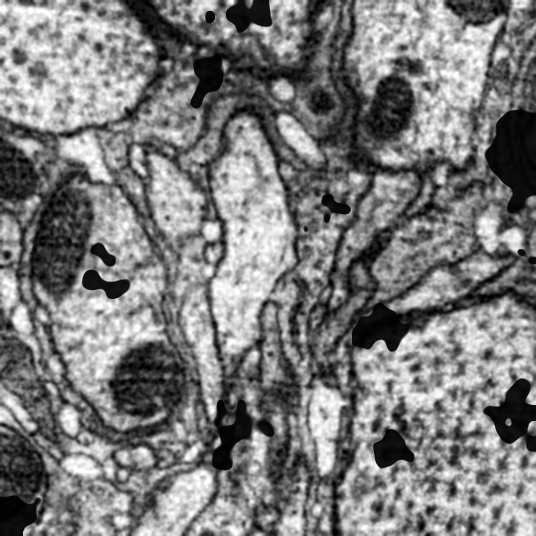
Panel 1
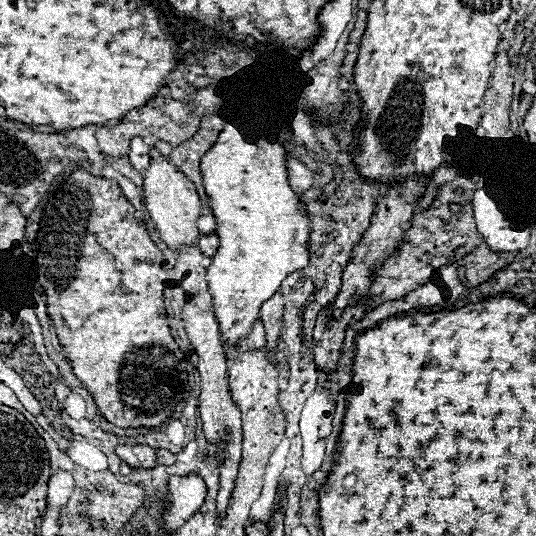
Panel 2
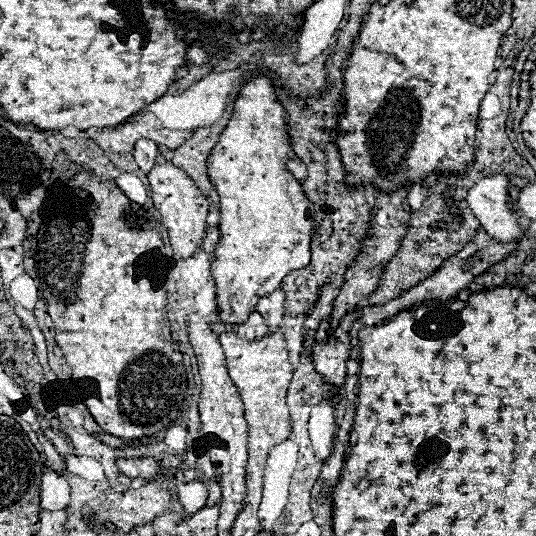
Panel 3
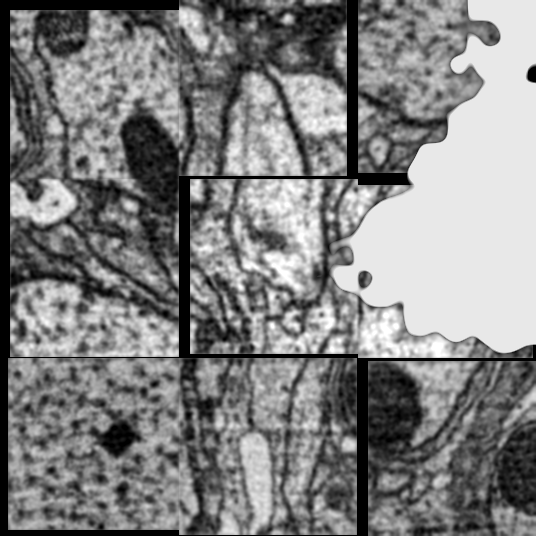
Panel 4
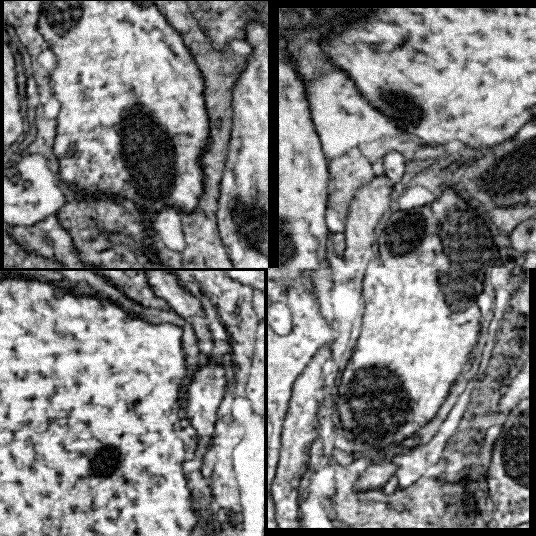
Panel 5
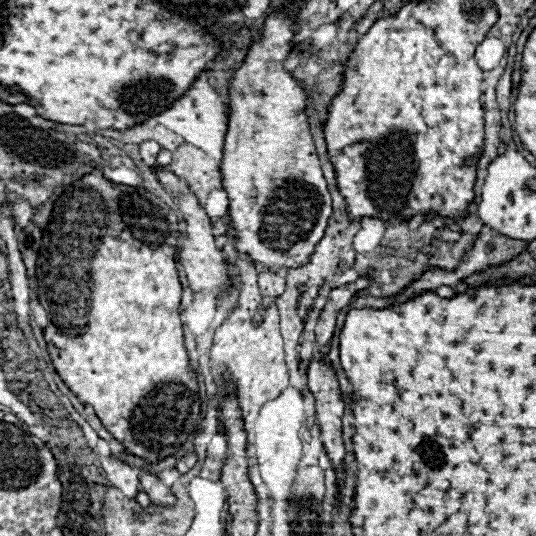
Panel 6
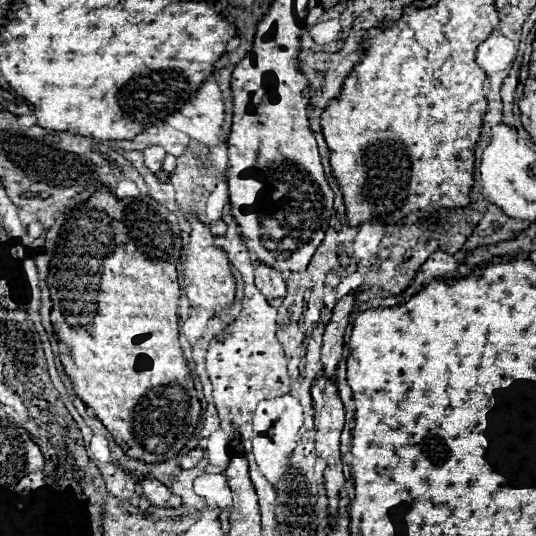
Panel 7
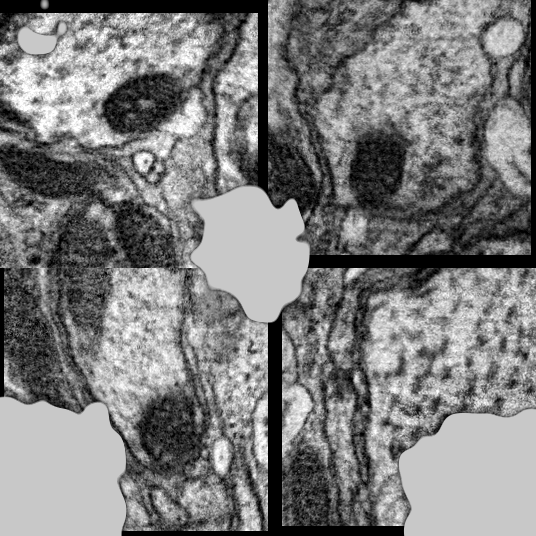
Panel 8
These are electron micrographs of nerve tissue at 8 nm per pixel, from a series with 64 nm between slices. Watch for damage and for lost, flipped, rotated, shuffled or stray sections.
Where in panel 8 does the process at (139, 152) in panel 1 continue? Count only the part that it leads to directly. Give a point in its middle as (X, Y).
(145, 161)

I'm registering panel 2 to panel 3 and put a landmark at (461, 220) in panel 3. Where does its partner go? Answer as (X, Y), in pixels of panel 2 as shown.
(465, 225)

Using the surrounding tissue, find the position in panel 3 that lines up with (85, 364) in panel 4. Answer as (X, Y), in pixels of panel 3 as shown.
(466, 380)

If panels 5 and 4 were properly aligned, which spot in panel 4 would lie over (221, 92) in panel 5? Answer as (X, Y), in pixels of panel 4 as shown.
(208, 106)

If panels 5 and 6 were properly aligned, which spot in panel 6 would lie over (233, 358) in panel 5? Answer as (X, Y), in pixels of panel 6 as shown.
(300, 341)

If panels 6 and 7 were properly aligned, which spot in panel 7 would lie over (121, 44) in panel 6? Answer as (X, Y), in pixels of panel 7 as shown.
(122, 41)

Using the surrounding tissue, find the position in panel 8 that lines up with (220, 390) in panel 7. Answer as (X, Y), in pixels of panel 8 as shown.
(220, 395)

